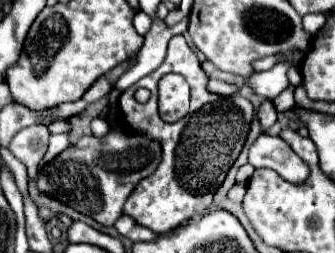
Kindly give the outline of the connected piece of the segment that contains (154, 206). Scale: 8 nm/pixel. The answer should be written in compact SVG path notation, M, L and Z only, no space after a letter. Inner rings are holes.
M172 36L162 66L156 72L132 84L128 90L124 90L118 100L122 124L132 134L148 136L150 140L156 140L162 146L162 160L156 172L136 184L134 192L130 194L124 206L124 214L128 214L140 226L146 226L154 232L166 234L180 222L192 218L194 214L204 214L210 208L216 188L224 182L230 166L234 164L234 160L238 158L244 146L250 120L254 114L250 100L242 96L222 98L210 94L206 90L206 84L208 84L208 76L202 70L196 54L186 44L186 38ZM168 72L180 72L182 76L186 76L190 80L190 90L192 90L190 114L174 124L166 124L158 116L158 80ZM138 88L148 88L152 92L152 98L146 104L138 104L134 100L134 92Z

